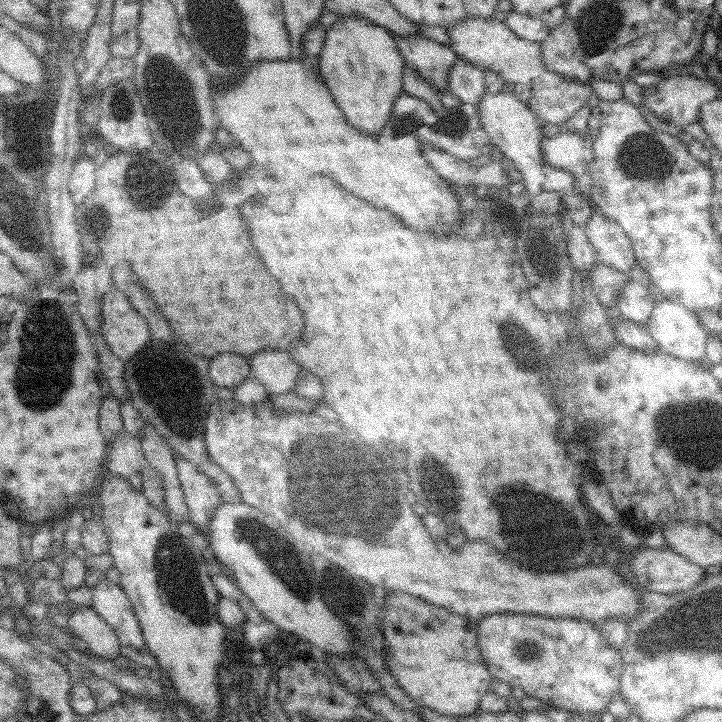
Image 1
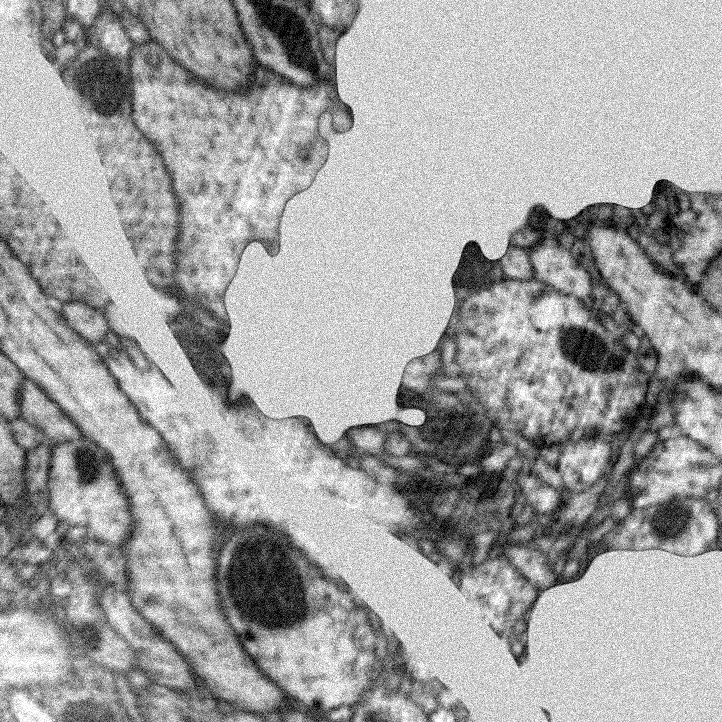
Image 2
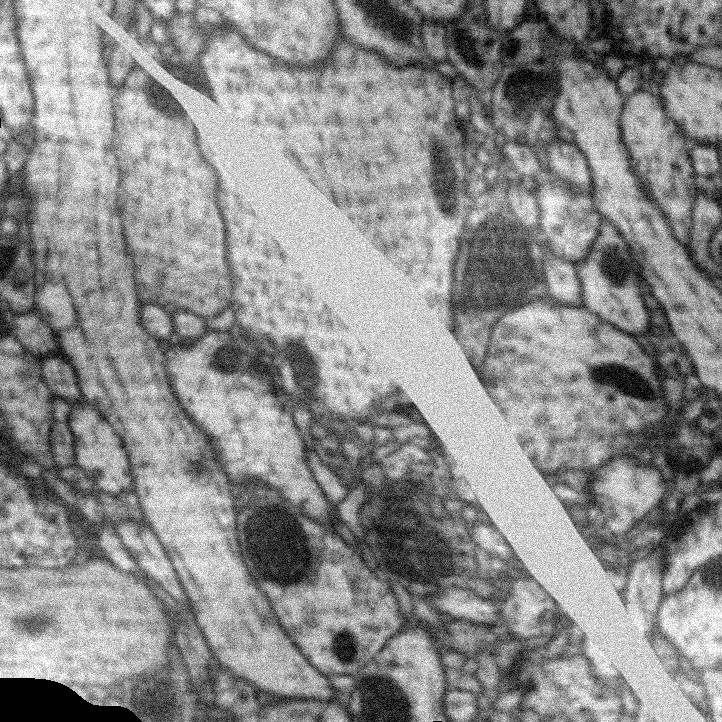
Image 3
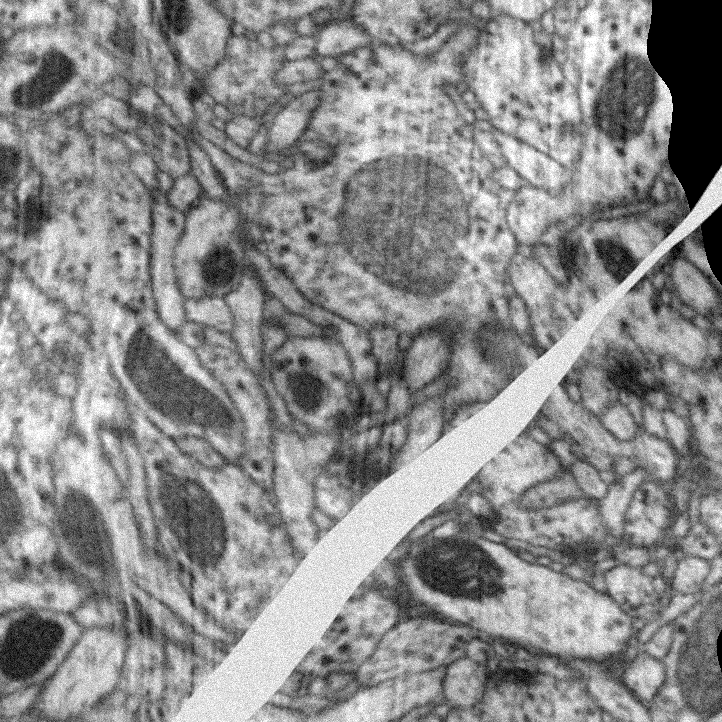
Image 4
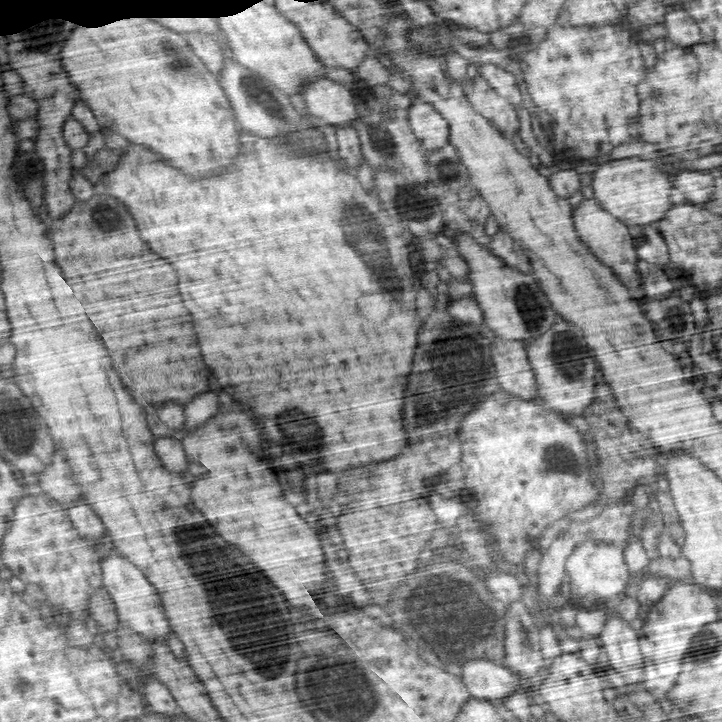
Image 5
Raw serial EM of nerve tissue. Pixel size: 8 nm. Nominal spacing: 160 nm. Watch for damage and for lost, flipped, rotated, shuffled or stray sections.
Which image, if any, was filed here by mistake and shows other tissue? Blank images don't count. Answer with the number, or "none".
4

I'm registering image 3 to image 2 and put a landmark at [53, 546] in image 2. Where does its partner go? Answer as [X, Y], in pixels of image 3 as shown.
[105, 516]

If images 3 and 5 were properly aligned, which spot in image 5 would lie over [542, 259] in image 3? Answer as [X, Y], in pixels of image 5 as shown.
[507, 356]

